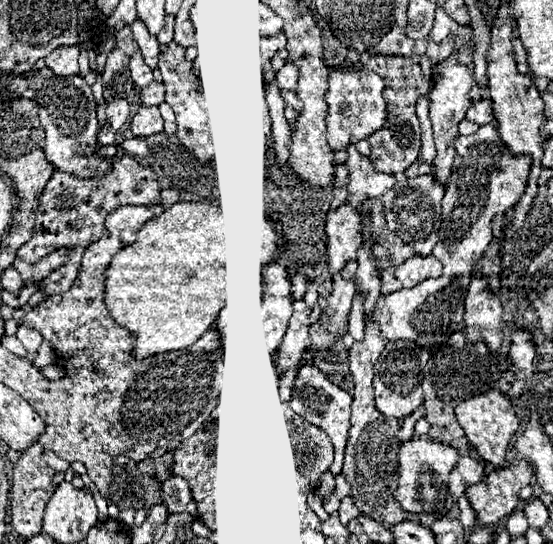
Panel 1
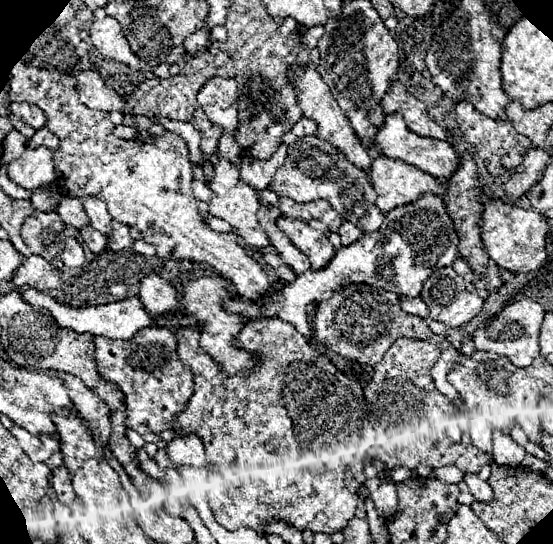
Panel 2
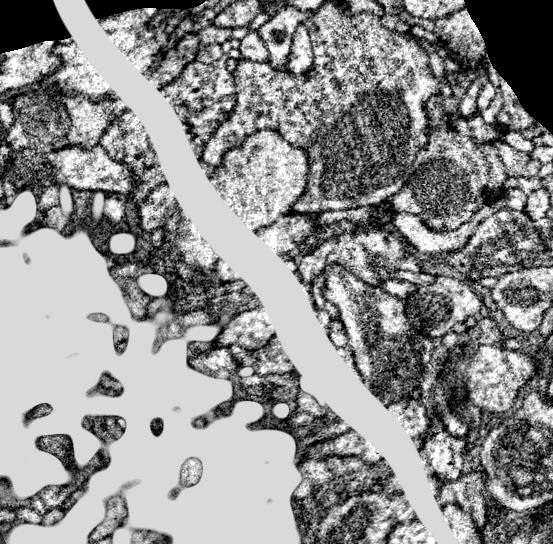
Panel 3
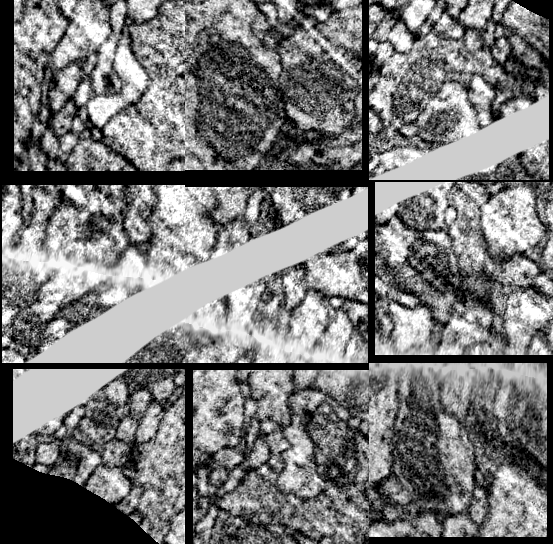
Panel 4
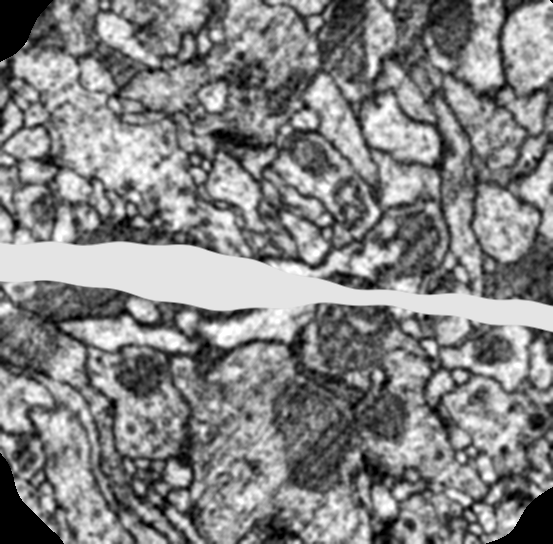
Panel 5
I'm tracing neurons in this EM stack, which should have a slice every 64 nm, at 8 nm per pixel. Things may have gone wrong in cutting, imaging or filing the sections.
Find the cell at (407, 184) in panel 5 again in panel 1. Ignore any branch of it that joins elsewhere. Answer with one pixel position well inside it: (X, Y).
(415, 270)

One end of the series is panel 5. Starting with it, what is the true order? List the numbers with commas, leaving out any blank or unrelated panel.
5, 2, 4, 3, 1

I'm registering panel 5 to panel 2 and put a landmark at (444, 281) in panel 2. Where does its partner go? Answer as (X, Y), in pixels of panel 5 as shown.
(435, 277)

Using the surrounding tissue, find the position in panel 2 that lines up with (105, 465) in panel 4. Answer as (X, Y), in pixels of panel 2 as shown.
(36, 185)

